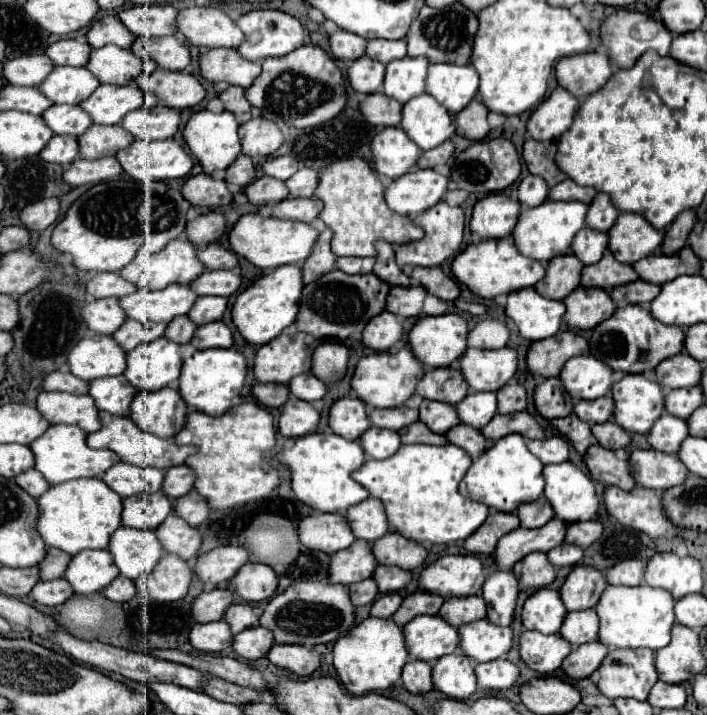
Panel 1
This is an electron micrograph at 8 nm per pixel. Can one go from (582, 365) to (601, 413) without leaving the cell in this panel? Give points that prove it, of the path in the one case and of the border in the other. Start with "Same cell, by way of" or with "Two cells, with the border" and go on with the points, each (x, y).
Two cells, with the border (575, 402), (579, 401), (580, 399), (596, 400), (597, 398), (602, 398), (603, 396), (611, 394)

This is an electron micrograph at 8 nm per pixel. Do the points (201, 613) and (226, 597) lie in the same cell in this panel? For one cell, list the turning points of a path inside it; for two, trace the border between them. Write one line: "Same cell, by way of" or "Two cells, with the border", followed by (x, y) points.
Same cell, by way of (214, 606)

